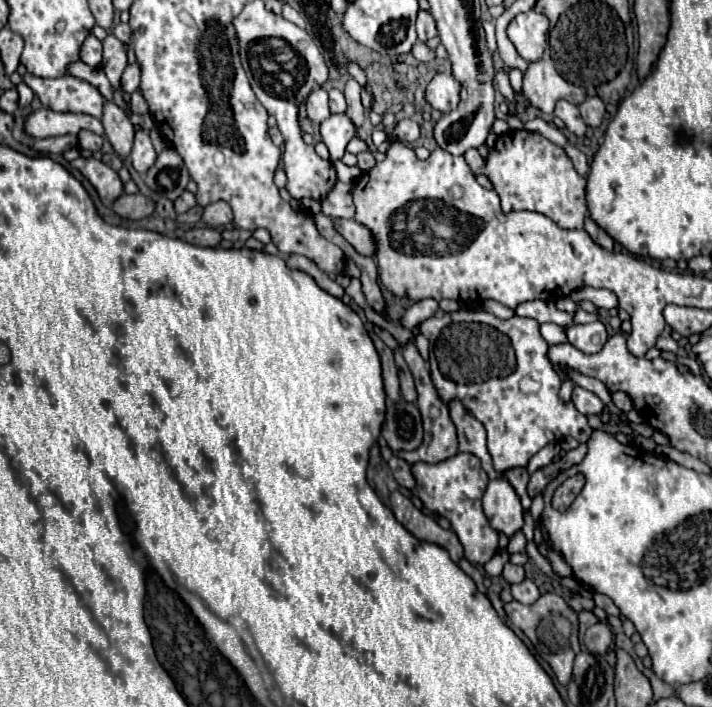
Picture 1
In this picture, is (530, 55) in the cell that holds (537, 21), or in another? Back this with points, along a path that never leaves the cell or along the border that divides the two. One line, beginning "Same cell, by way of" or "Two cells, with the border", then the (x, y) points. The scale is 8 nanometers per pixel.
Same cell, by way of (532, 39)

